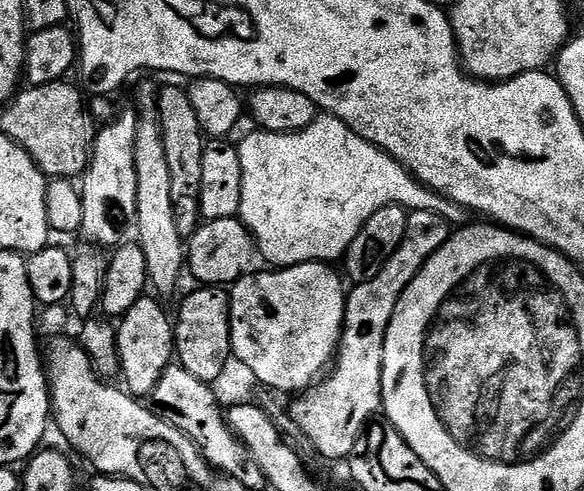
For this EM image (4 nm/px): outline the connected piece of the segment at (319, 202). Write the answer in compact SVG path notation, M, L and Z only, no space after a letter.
M317 115L310 127L297 133L258 131L238 148L242 159L242 203L238 217L256 242L259 256L264 256L272 267L301 265L307 261L339 262L350 243L354 243L358 231L362 231L366 219L382 207L400 205L409 211L434 211L456 227L470 221L468 210L427 189L390 154L383 153L331 115Z

